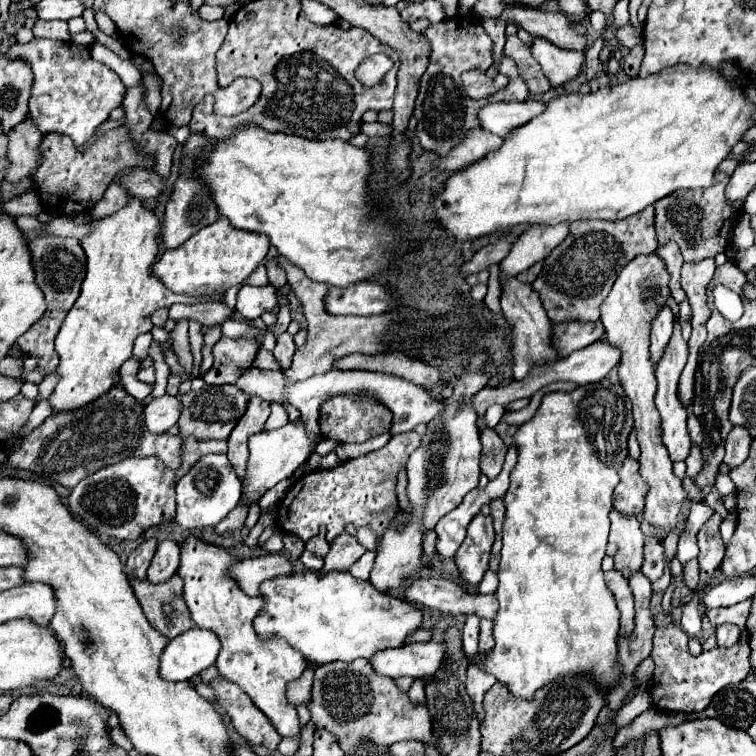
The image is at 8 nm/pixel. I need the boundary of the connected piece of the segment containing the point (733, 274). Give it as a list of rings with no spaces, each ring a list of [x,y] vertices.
[[[727,261],[725,265],[721,265],[721,267],[715,269],[715,275],[713,275],[711,283],[709,283],[709,291],[715,285],[719,285],[719,283],[725,285],[725,287],[729,287],[729,289],[733,289],[733,291],[741,291],[741,287],[743,287],[745,281],[747,281],[745,273],[741,273],[733,261]]]

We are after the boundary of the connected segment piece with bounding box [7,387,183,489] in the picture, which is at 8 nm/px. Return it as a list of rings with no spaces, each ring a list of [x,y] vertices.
[[[115,387],[115,391],[101,395],[81,409],[59,411],[47,417],[23,439],[21,447],[9,455],[7,467],[49,477],[51,481],[71,489],[77,481],[89,477],[103,465],[111,465],[131,455],[155,455],[169,465],[169,469],[177,471],[181,467],[181,453],[181,439],[177,435],[169,437],[165,433],[149,433],[143,425],[143,405],[125,393],[123,387]]]

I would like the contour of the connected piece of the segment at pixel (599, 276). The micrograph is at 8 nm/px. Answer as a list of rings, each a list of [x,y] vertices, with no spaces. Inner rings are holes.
[[[653,207],[643,209],[623,221],[573,221],[569,235],[545,259],[545,267],[533,281],[551,323],[597,321],[599,307],[607,297],[619,271],[637,255],[651,255],[657,249]]]

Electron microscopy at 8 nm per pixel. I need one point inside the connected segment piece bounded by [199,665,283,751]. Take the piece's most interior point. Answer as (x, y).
(248, 721)

